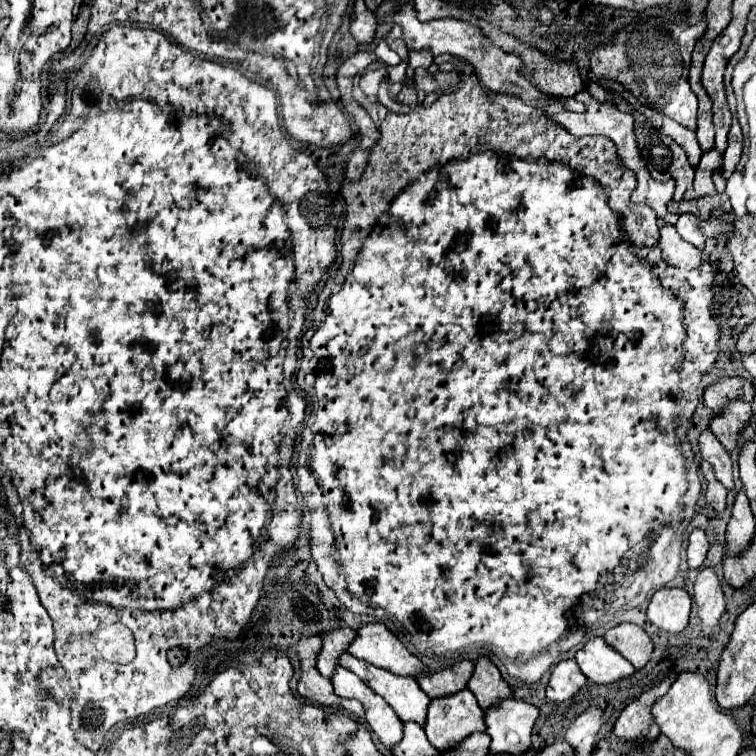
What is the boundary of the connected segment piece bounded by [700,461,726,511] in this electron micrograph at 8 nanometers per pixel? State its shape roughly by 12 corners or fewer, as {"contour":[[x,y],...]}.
{"contour":[[700,461],[706,479],[706,501],[714,511],[724,511],[726,489],[710,465]]}

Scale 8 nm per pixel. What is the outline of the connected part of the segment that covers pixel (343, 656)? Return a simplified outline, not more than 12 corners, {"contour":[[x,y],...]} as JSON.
{"contour":[[346,651],[338,663],[382,695],[402,721],[424,725],[430,697],[416,679]]}

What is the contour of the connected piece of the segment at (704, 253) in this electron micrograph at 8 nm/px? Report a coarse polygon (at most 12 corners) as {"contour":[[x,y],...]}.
{"contour":[[674,225],[660,229],[666,263],[694,269],[708,259],[714,241],[698,251],[686,243]]}

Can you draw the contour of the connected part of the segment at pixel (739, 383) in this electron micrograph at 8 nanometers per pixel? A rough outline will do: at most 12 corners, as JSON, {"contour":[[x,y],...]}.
{"contour":[[724,377],[702,393],[704,405],[718,413],[730,399],[752,401],[752,381]]}

